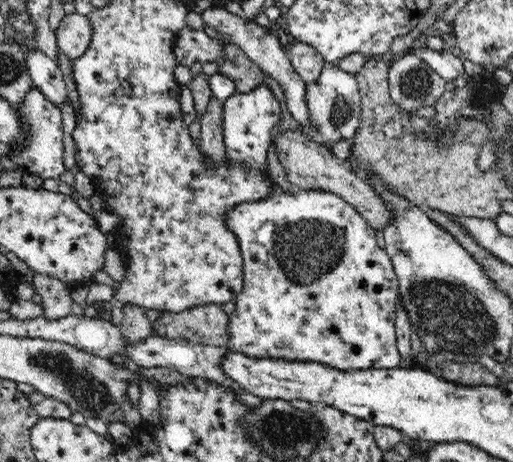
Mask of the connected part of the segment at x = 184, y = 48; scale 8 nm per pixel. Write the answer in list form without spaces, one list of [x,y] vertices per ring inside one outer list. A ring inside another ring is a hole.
[[[183,27],[176,33],[174,53],[177,64],[189,66],[199,61],[204,64],[207,61],[217,61],[225,57],[223,51],[224,42],[210,38],[203,30]]]

